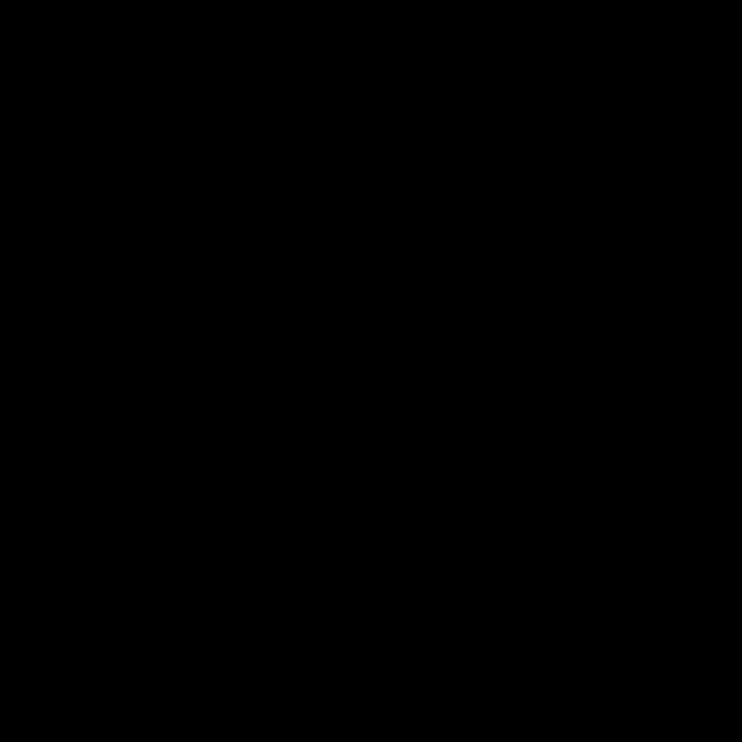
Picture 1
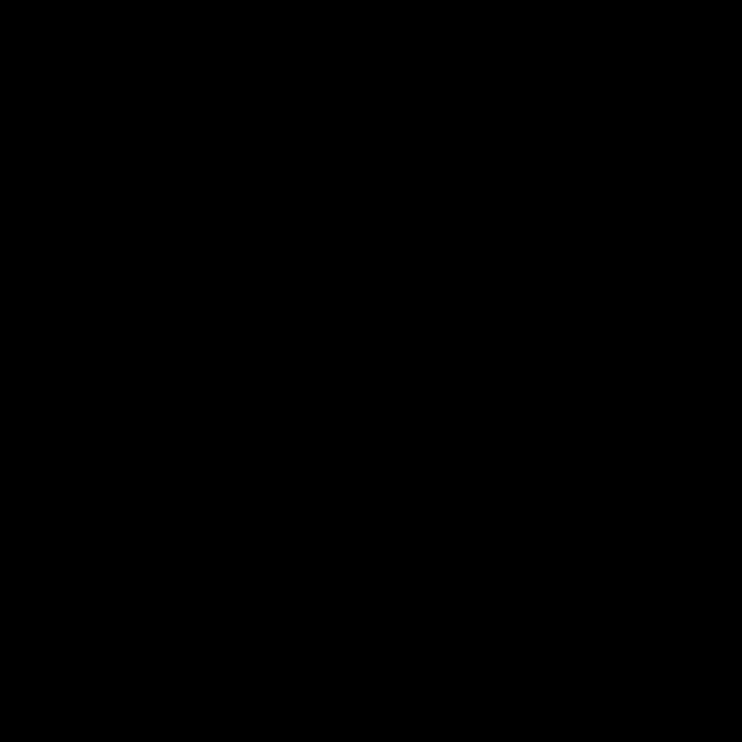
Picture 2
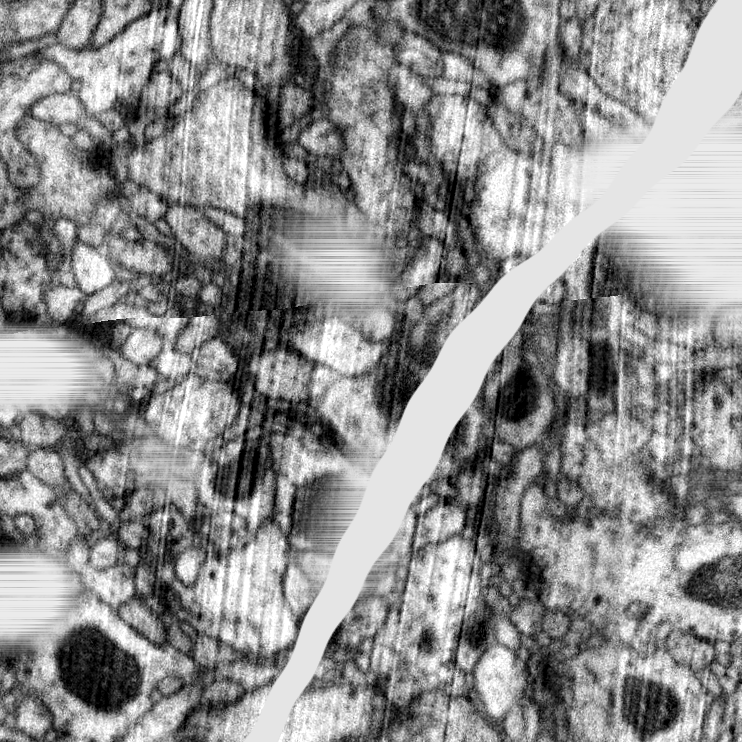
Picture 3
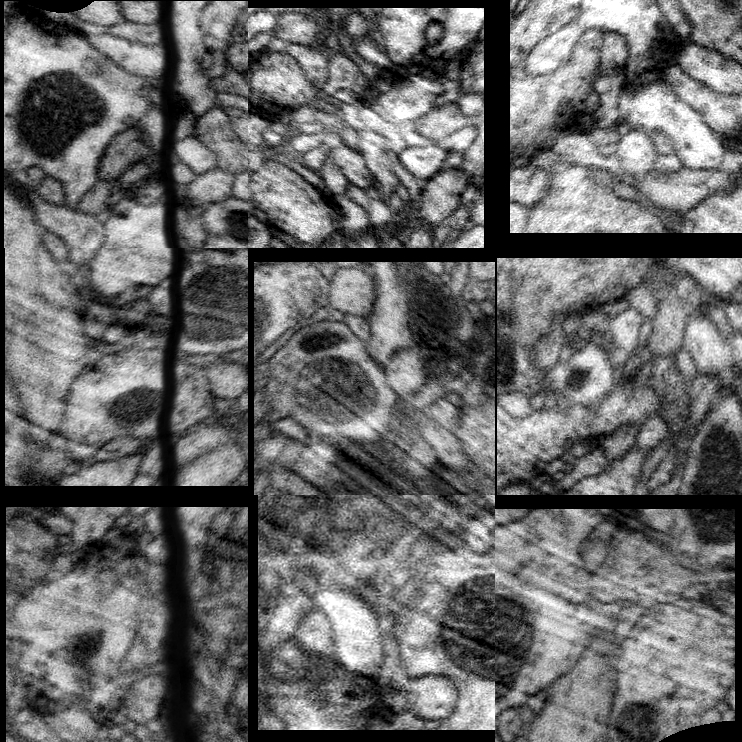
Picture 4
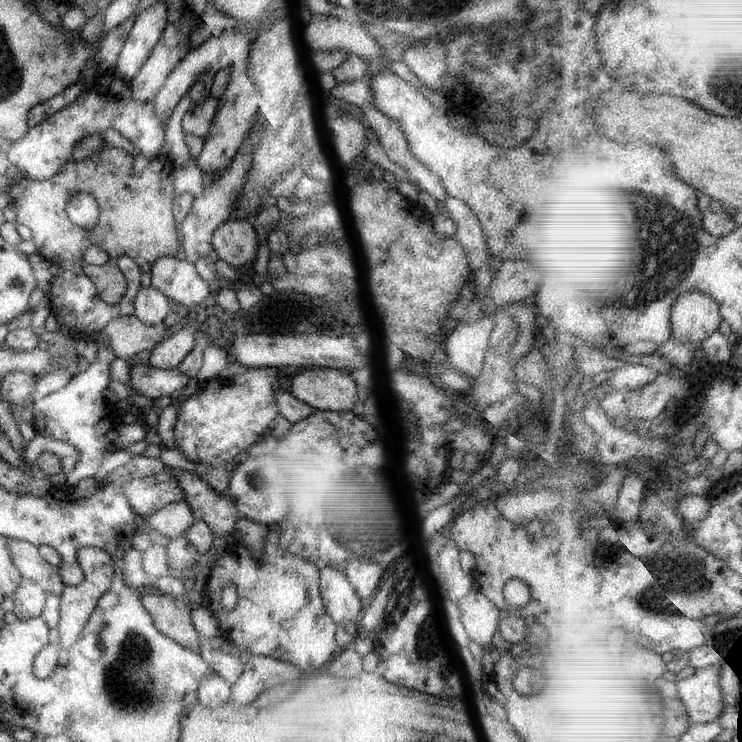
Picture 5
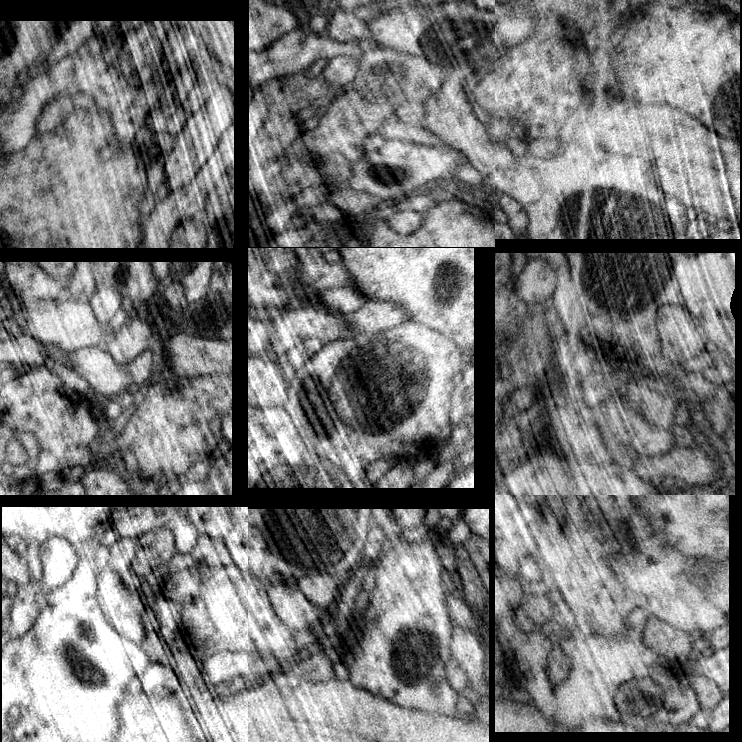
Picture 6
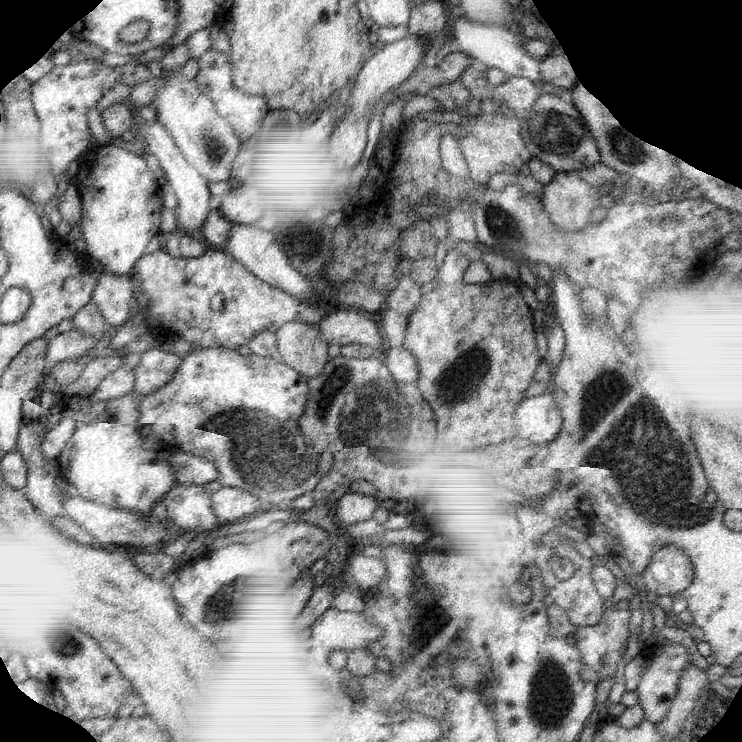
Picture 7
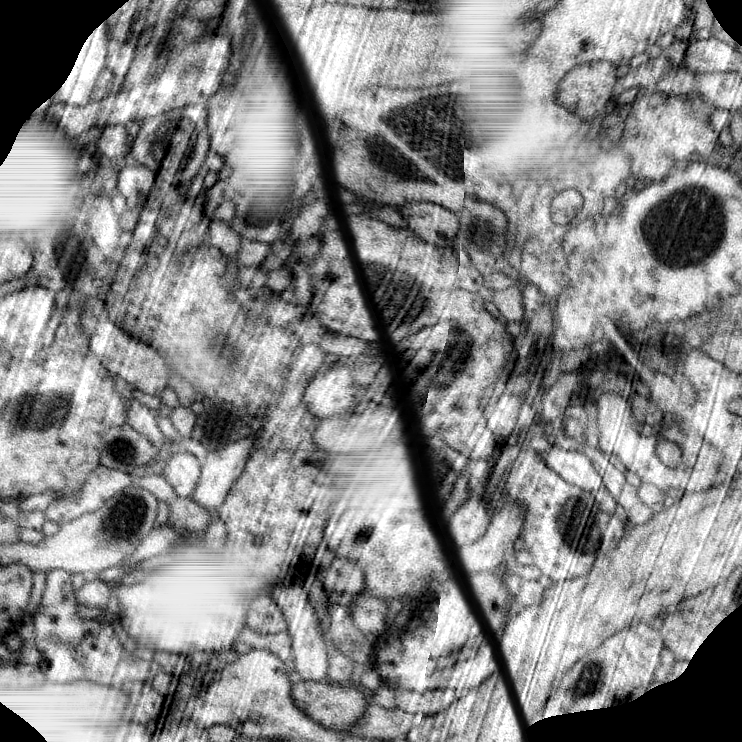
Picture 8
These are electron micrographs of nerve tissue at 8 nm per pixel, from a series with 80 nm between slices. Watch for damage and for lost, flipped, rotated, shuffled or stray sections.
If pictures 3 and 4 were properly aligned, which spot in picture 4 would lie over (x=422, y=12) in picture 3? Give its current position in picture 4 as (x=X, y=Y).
(x=715, y=466)

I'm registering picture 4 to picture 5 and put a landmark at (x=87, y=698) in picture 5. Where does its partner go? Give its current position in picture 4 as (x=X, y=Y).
(x=40, y=61)

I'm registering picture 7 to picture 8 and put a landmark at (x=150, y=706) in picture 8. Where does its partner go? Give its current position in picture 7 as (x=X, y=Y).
(x=22, y=186)

